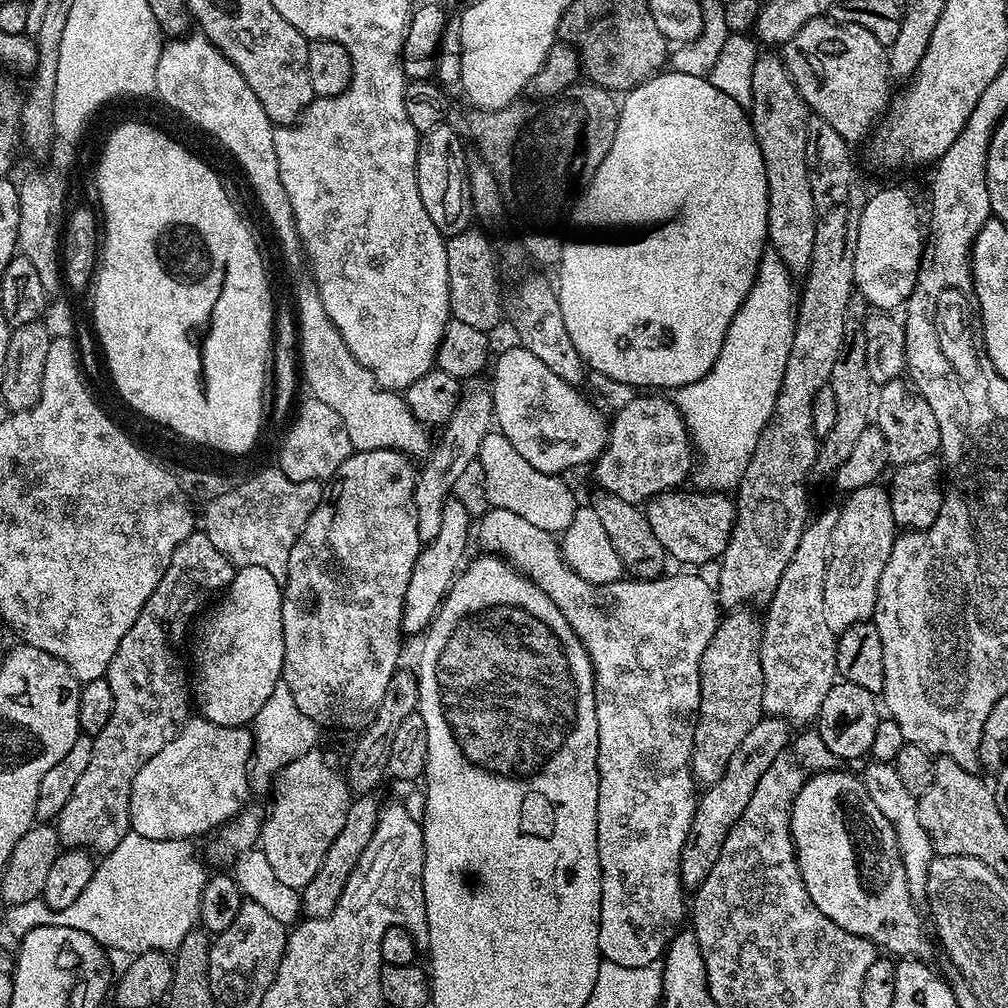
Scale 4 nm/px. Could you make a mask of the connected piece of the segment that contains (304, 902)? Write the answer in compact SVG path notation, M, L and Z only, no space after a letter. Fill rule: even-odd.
M372 794L359 796L349 803L346 822L342 826L342 830L338 830L338 838L334 838L334 842L330 842L330 850L326 850L326 858L322 858L322 866L318 866L318 874L314 874L314 878L310 878L310 882L300 892L300 910L307 919L317 920L318 918L326 918L334 914L334 910L342 898L342 890L346 886L348 875L358 866L360 855L366 850L366 846L370 842L370 838L376 829L376 823L380 817L382 807L381 801L376 801L376 798L377 797Z

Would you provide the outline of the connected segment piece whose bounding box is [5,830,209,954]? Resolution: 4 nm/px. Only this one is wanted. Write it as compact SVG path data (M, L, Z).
M129 830L126 838L122 838L122 842L118 842L118 846L114 846L114 850L103 853L102 859L97 863L96 870L90 878L90 883L82 890L81 897L74 902L73 905L68 906L66 910L60 912L52 912L50 908L46 907L44 902L39 900L31 900L26 903L18 903L9 905L6 912L6 928L14 935L15 939L20 939L30 929L36 928L38 925L54 924L58 926L66 926L70 929L82 930L83 933L90 934L91 937L102 940L105 949L113 950L117 948L120 952L132 952L128 954L139 954L142 952L166 952L169 954L175 953L176 949L180 947L180 943L186 934L190 934L190 930L197 927L200 919L200 899L202 898L202 890L204 883L208 881L209 873L204 872L204 864L200 861L200 856L196 853L196 848L191 839L187 840L159 840L158 838L142 838L142 834Z

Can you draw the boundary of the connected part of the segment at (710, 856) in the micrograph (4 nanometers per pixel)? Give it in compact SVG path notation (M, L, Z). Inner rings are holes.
M761 718L754 730L746 734L742 746L734 750L730 762L726 762L726 770L718 782L707 785L699 797L696 813L690 826L690 834L686 834L686 846L682 846L680 859L680 882L685 889L695 890L714 870L714 862L718 862L722 846L730 834L730 830L738 822L742 810L746 810L750 797L754 794L754 786L758 786L758 778L770 770L770 762L782 754L782 750L790 743L789 725L775 718Z

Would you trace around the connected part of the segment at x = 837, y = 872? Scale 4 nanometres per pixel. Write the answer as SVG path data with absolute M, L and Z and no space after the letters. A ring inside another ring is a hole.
M840 771L817 772L802 786L792 803L792 845L796 847L796 861L806 894L810 894L810 902L814 902L814 906L834 922L834 926L842 926L842 930L866 938L877 949L884 951L885 948L888 951L885 953L893 957L924 958L932 944L920 917L921 909L910 898L906 866L902 866L892 823L881 814L878 806L874 806L870 794L864 792L863 779Z

